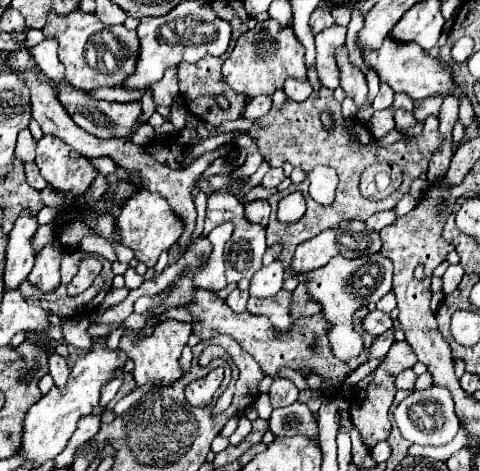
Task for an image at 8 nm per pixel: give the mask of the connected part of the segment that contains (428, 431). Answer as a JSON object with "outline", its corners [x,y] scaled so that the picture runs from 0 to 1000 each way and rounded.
{"outline":[[[898,820],[885,828],[860,828],[823,870],[823,896],[835,913],[835,926],[856,943],[877,947],[923,947],[944,934],[956,913],[956,892],[944,870],[940,832],[923,820]]]}

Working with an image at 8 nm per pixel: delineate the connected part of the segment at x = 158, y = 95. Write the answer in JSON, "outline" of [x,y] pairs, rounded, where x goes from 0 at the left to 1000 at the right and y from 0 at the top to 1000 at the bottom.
{"outline":[[[348,144],[344,161],[319,183],[306,183],[306,191],[319,195],[319,217],[323,225],[356,225],[365,204],[373,200],[369,183],[369,144]]]}

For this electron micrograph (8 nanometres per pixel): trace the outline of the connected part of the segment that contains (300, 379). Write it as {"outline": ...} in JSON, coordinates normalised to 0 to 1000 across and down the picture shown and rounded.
{"outline":[[[606,781],[585,783],[581,798],[604,805],[625,830],[640,822],[638,803]]]}

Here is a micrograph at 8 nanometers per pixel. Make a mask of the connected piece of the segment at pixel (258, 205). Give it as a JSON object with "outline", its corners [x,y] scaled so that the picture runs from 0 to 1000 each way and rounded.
{"outline":[[[531,425],[531,429],[519,429],[510,437],[510,463],[523,471],[523,476],[540,476],[540,480],[556,480],[560,471],[560,433],[556,425]]]}

